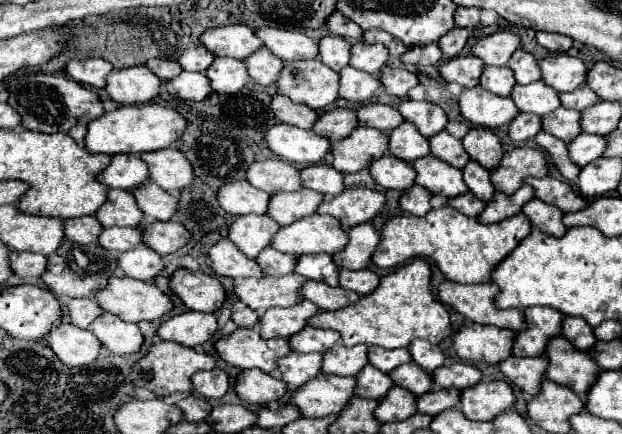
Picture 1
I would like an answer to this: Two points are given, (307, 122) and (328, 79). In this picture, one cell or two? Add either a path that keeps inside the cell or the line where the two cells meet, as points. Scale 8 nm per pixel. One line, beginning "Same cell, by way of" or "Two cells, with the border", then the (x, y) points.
Two cells, with the border (277, 93), (280, 93), (284, 96), (289, 96), (293, 101), (304, 103), (306, 104), (306, 106), (311, 106), (314, 110), (317, 110), (319, 113)

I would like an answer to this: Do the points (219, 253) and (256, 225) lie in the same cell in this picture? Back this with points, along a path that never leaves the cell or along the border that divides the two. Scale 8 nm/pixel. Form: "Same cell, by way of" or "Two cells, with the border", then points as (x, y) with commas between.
Two cells, with the border (227, 239), (229, 239), (229, 241), (235, 242), (236, 246), (239, 247), (239, 249), (244, 254), (248, 255), (248, 258), (256, 259)

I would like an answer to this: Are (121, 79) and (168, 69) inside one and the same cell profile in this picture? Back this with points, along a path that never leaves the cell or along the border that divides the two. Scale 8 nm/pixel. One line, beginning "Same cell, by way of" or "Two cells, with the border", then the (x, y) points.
Two cells, with the border (146, 65), (154, 74), (159, 75), (164, 82)

